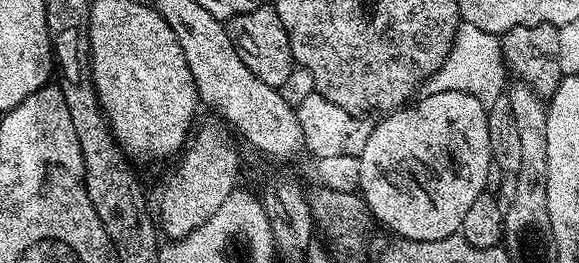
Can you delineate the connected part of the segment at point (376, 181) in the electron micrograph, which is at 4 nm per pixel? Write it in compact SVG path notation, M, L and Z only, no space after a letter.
M434 91L425 94L425 96L425 99L417 98L411 105L405 105L395 111L387 112L381 118L384 120L373 126L370 137L366 137L366 149L362 149L362 153L358 156L360 161L359 194L363 195L364 200L368 203L373 220L377 224L385 223L396 234L393 236L400 239L413 239L414 241L438 241L459 232L462 217L466 217L470 205L474 205L474 201L478 201L478 197L485 194L487 187L484 186L488 183L488 174L494 171L494 164L492 162L492 150L490 149L488 107L485 103L478 101L478 97L470 97L470 93L458 93L457 91Z

